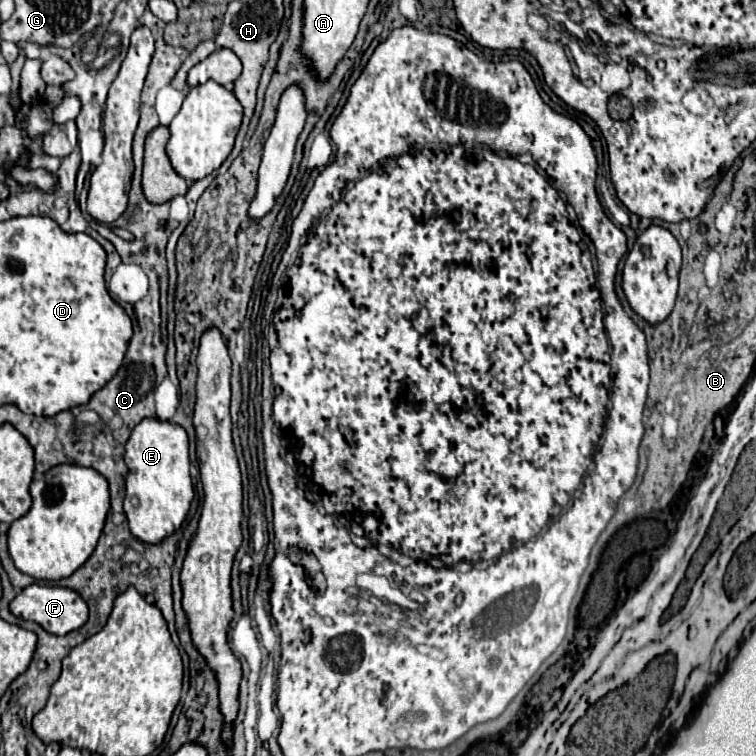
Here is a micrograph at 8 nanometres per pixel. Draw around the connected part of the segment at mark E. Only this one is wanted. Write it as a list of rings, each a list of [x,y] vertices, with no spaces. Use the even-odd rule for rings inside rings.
[[[143,419],[131,433],[125,445],[125,463],[129,475],[125,481],[125,515],[131,533],[149,545],[159,545],[163,539],[181,529],[193,501],[193,483],[189,473],[189,443],[181,427],[159,419]],[[131,497],[139,497],[139,507],[131,507]]]

